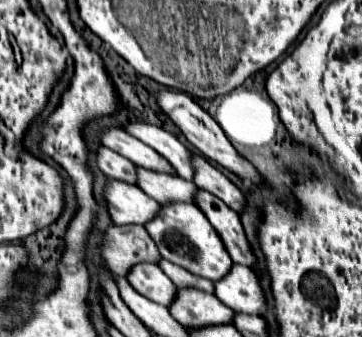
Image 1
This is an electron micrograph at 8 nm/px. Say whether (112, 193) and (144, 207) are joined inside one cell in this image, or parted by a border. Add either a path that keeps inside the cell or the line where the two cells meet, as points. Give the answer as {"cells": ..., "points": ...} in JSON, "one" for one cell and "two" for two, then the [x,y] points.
{"cells":"one","points":[[133,203]]}

